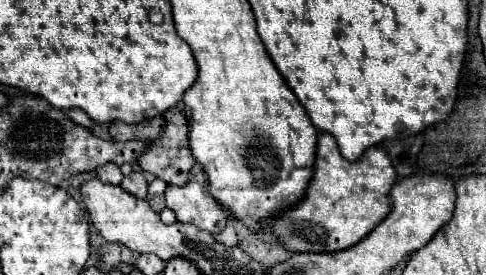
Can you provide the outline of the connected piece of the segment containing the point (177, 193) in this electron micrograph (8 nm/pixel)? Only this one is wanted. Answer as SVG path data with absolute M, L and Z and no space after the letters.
M199 165L191 171L191 181L185 187L169 185L165 191L167 207L177 215L181 223L193 223L209 233L219 233L227 225L227 213L209 195L205 173Z

